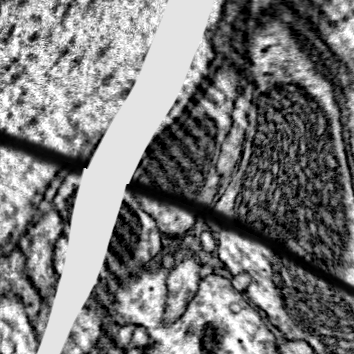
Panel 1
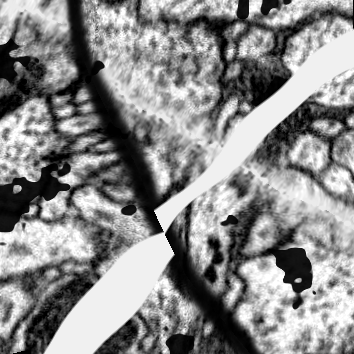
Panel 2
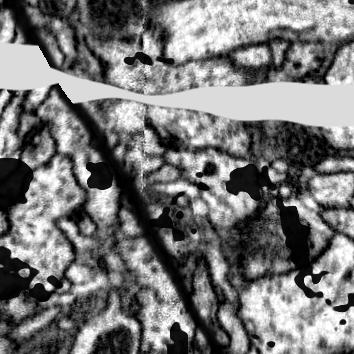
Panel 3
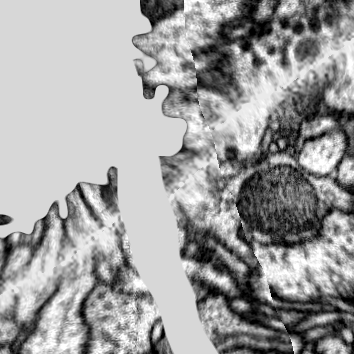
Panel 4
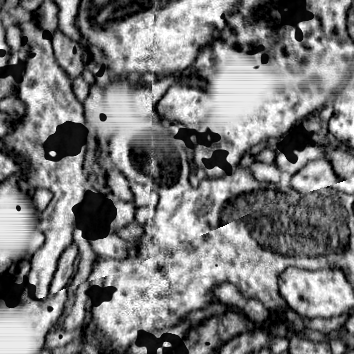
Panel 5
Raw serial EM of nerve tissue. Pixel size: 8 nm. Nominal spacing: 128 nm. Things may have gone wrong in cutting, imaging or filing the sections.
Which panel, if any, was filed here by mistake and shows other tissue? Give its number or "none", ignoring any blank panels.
1

